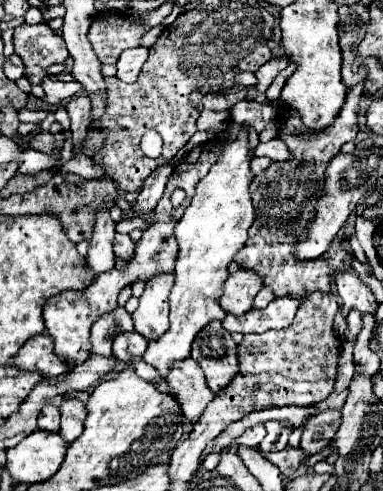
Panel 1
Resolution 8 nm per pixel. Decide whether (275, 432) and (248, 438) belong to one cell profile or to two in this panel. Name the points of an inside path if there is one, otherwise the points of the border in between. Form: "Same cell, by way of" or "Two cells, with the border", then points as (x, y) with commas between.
Two cells, with the border (257, 448), (262, 443), (264, 436), (266, 436), (266, 429), (264, 425)

